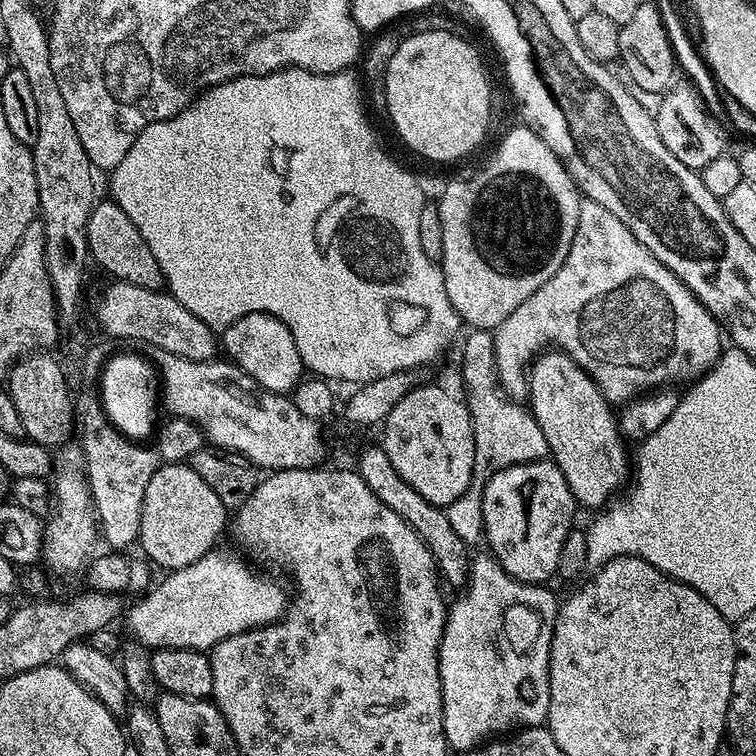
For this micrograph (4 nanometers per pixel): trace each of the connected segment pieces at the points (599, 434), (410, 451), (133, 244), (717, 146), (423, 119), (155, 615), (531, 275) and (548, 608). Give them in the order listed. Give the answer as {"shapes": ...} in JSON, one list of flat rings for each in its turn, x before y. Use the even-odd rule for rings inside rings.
{"shapes":[[[541,352,526,375,526,404,545,434,552,463,562,470,572,497,581,509,603,509,630,480,630,448,628,452,629,445,621,433,613,405,601,394,586,370,565,352]],[[421,383,411,388,382,422,388,427,382,447,394,470,426,502,447,506,455,502,470,484,474,466,474,427,468,406,458,395,451,396,436,384]],[[106,198,97,201,87,222,87,242,89,257,114,279,128,285,142,286,143,289,159,291,163,287,164,275,150,246,139,233,137,226,122,211,115,201]],[[678,84,669,87,659,97,660,105,654,108,658,138,662,138,662,146,666,146,682,166,703,170,707,164,725,155,724,132,719,122,708,113,703,98,690,85]],[[431,28,404,37,384,71,382,91,392,128,410,151,428,160,460,160,470,155,483,142,488,132,488,119,492,116,492,84,480,61,480,52,470,41,452,31]],[[213,550,207,552,202,558,198,558,198,562,194,562,190,566,182,566,181,568,171,569,167,573,168,576,161,582,157,588,151,587,139,597,140,600,128,612,128,630,131,634,131,639,140,643,144,648,155,650,157,648,194,648,197,650,210,650,218,642,222,642,226,638,230,638,234,634,242,634,249,632,252,628,265,628,267,624,272,624,284,615,289,603,289,593,284,593,284,588,276,580,271,580,268,576,263,576,260,572,255,572,246,561,243,560,243,555,235,556,232,552,220,552,221,550]],[[527,126,519,127,510,129,501,138,500,145,496,148,496,157,481,172,476,172,473,176,466,177,465,180,450,181,445,186,440,200,438,199,442,218,442,258,438,263,444,270,446,294,461,321,473,329,495,330,499,324,506,322,506,318,510,318,510,314,514,314,514,310,518,310,518,306,522,306,522,302,526,302,526,298,530,298,530,294,534,294,534,290,538,290,538,286,542,286,542,282,554,278,558,266,562,266,562,262,566,262,566,254,570,254,570,242,574,242,574,230,578,230,578,210,582,193,577,188,575,180,566,170,564,163,556,157,554,150,550,150,550,146,546,146,546,142,538,133,533,132]],[[487,550,471,557,466,583,460,597,451,601,438,654,442,682,442,726,453,753,466,754,471,748,517,730,543,725,550,710,550,642,556,625,558,599,548,586,516,580]]]}

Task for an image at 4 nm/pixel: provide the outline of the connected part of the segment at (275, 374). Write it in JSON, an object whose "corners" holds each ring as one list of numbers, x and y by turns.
{"corners":[[251,312,235,320,229,328,223,329,222,352,267,392,291,393,306,372,294,346,294,334,290,334,290,326,286,326,282,318,274,318,274,314]]}

